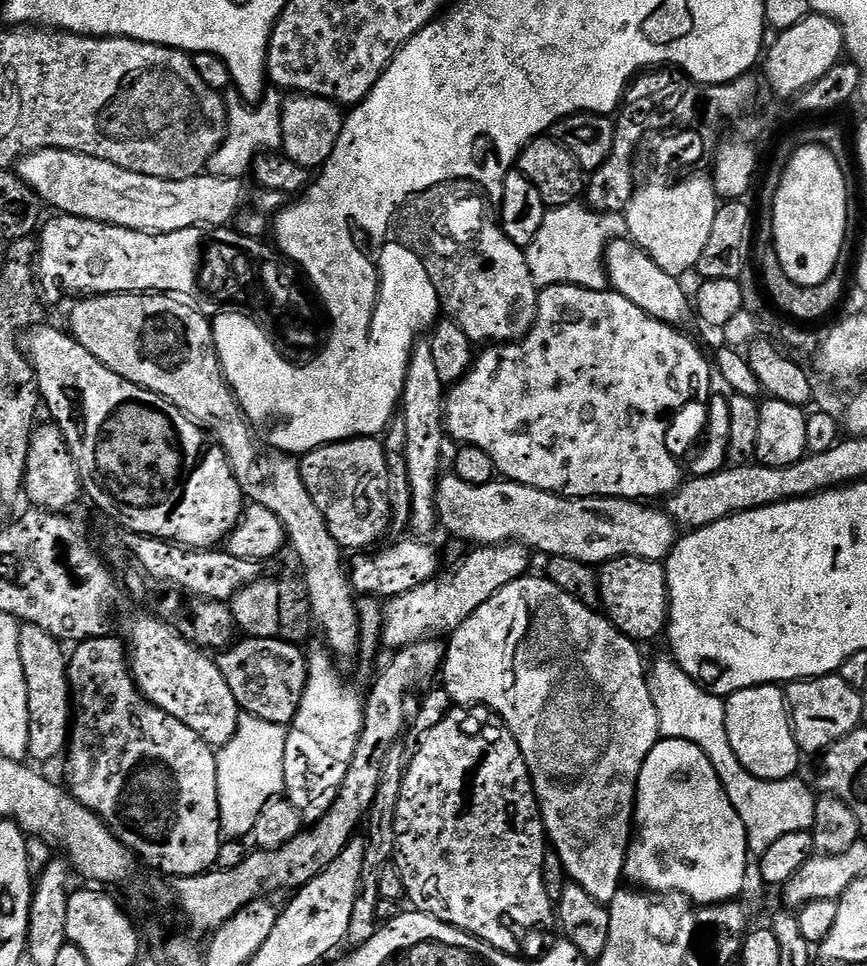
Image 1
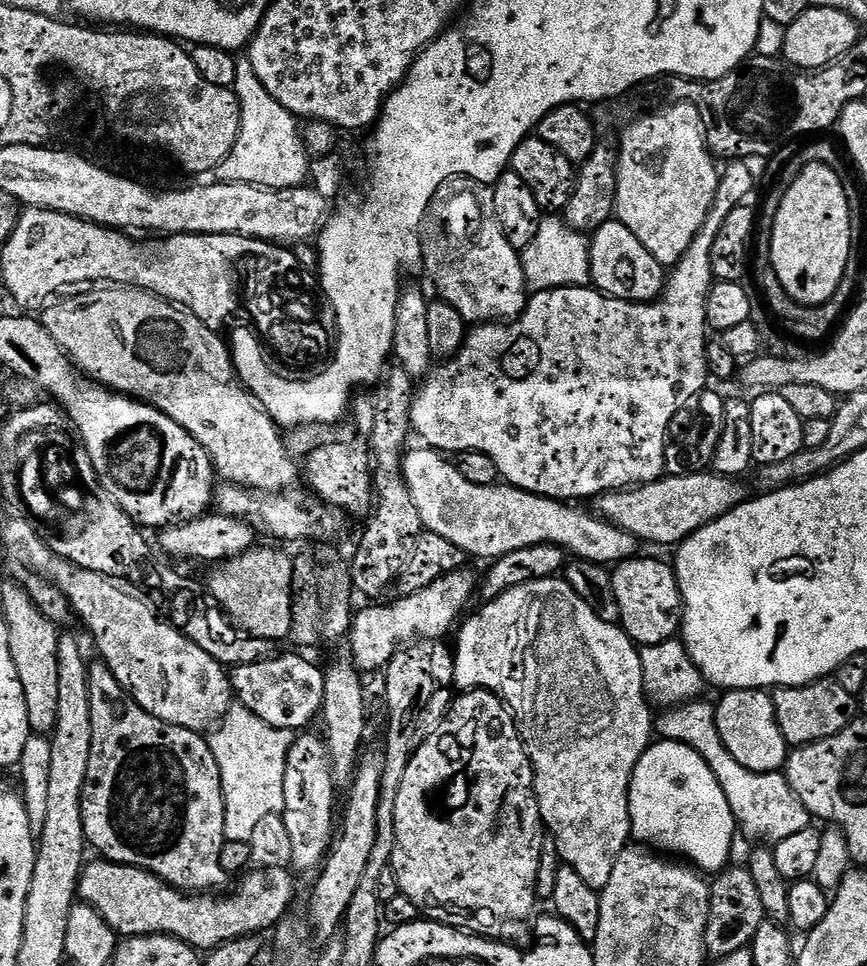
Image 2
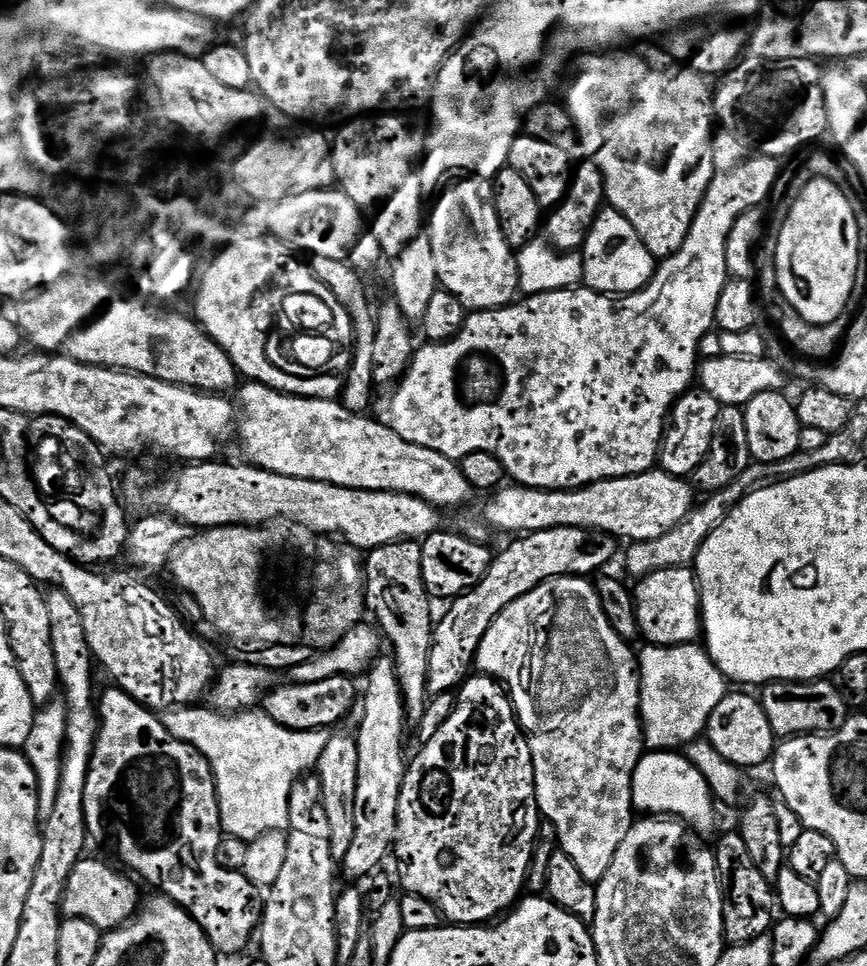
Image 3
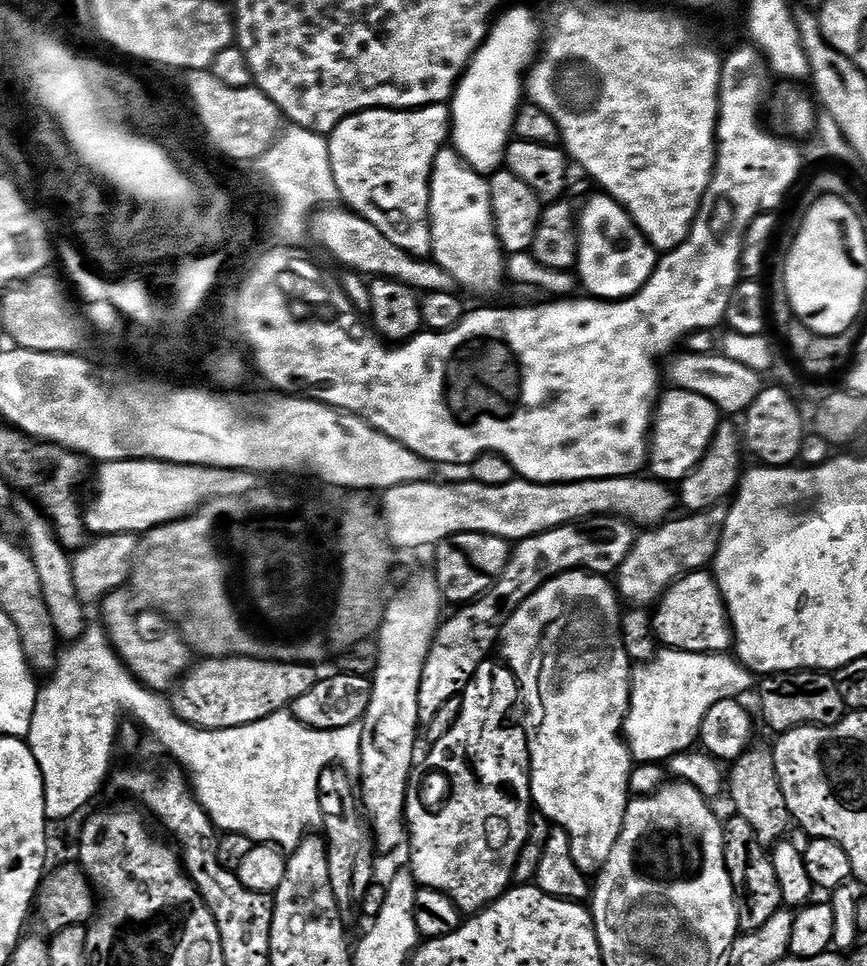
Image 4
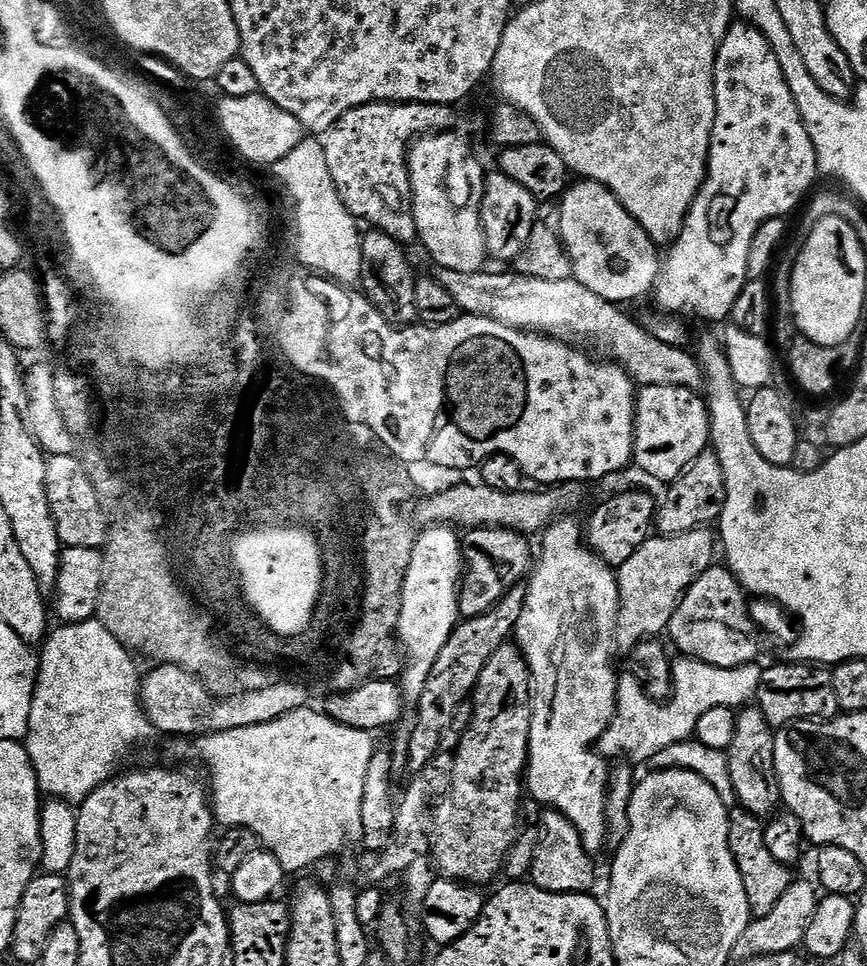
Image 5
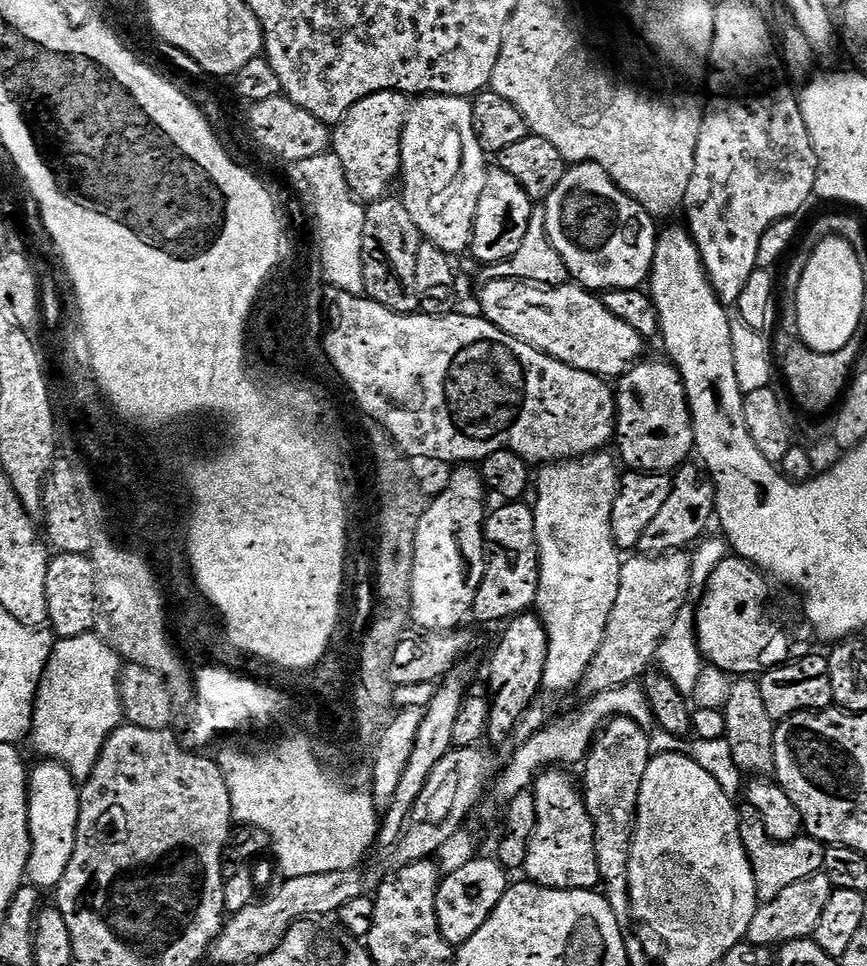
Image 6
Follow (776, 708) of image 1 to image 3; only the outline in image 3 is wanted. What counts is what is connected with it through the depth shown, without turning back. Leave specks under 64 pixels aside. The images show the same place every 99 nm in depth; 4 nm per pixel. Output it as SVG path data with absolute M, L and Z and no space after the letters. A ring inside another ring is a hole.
M729 691L722 698L718 706L714 707L714 712L710 714L706 739L709 744L722 754L730 763L736 765L741 770L756 768L759 764L767 765L772 759L772 753L776 751L778 737L770 726L770 718L766 716L766 710L760 705L759 699L755 695L747 696L747 691Z

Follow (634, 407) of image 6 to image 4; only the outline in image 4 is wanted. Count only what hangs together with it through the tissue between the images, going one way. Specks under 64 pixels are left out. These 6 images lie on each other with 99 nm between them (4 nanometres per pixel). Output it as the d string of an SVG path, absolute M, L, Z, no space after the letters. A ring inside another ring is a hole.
M681 388L665 391L656 405L650 433L648 464L650 472L652 468L651 475L661 482L685 480L694 466L702 462L720 423L722 413L714 406L714 402L710 402L710 398L702 398L702 394Z

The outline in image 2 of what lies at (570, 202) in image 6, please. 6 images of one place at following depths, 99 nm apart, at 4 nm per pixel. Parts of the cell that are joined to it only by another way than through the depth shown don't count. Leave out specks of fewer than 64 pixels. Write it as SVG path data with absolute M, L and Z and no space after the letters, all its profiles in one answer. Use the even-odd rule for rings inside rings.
M613 218L607 220L601 228L590 236L592 250L592 279L597 292L612 296L615 300L631 300L633 302L651 302L663 293L666 287L666 268L630 234L625 224Z

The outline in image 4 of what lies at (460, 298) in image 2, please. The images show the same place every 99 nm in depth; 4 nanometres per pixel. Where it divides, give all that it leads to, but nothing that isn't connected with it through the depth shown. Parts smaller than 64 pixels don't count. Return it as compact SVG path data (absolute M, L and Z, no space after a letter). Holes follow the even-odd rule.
M451 146L441 148L432 167L428 217L432 223L432 254L450 278L468 292L492 292L506 280L506 253L496 237L490 183Z

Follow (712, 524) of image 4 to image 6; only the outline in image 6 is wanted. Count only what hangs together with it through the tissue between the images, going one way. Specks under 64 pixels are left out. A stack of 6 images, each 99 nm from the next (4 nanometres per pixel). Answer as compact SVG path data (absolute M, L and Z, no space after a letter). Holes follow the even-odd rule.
M687 551L665 552L663 556L648 557L643 554L634 560L625 559L620 566L618 578L618 598L614 598L614 606L610 610L608 625L604 630L604 641L598 646L598 652L590 662L582 688L588 694L614 690L623 684L639 681L649 671L650 665L656 659L656 648L660 640L670 630L676 615L680 612L684 600L692 588L692 558Z

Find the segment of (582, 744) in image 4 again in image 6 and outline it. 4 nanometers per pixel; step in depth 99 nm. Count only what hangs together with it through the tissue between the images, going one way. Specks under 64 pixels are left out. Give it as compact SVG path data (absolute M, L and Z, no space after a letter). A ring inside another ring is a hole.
M601 450L593 455L567 462L549 462L534 476L536 504L531 505L532 525L536 531L536 550L540 561L540 581L534 603L535 615L544 624L548 653L544 662L543 687L552 692L568 692L584 679L590 662L604 641L614 598L618 598L621 553L612 539L612 510L618 491L617 461Z

